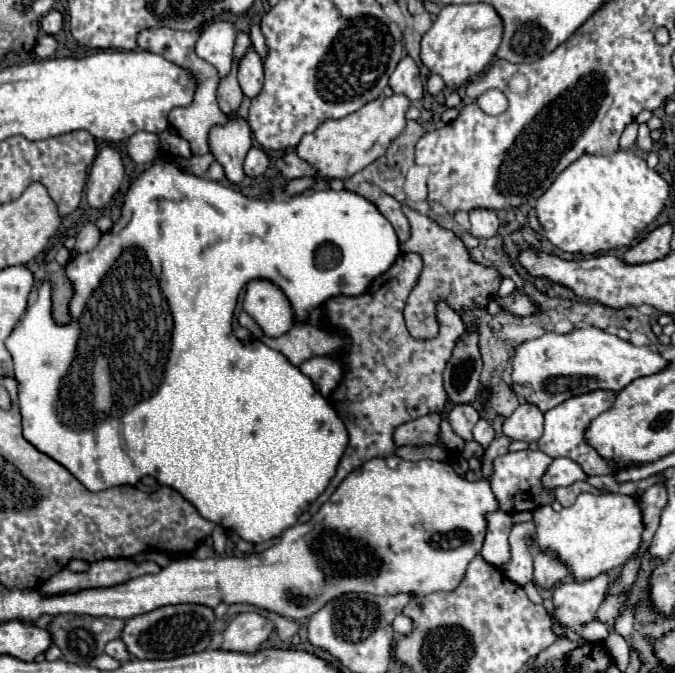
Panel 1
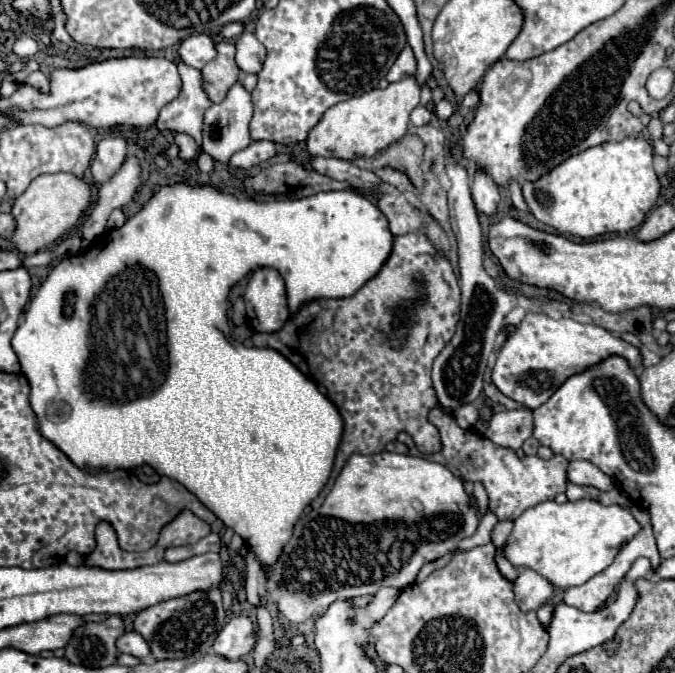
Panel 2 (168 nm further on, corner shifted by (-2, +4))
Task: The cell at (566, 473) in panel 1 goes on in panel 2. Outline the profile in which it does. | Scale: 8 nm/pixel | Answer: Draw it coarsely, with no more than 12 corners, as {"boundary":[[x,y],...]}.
{"boundary":[[571,461],[569,481],[611,491],[613,479],[589,461]]}

